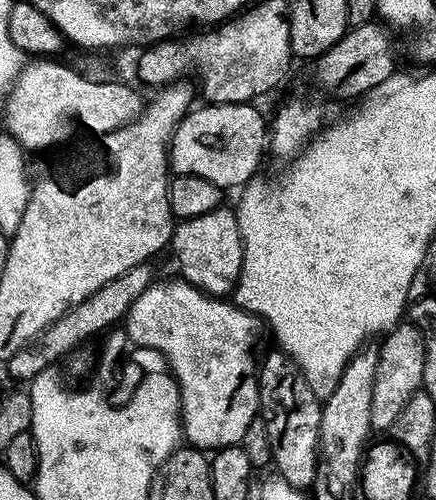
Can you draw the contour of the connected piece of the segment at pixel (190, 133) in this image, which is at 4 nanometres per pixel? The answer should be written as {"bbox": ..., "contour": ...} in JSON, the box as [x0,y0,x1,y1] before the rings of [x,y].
{"bbox":[170,103,270,190],"contour":[[[255,103],[209,104],[193,107],[176,127],[170,147],[170,168],[181,176],[206,178],[222,190],[243,189],[257,175],[264,151],[270,148],[270,124]]]}

